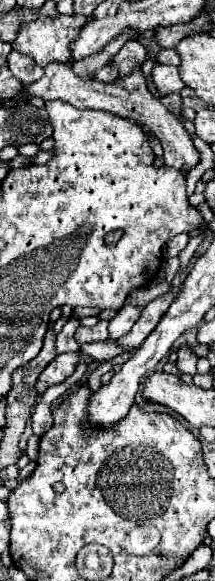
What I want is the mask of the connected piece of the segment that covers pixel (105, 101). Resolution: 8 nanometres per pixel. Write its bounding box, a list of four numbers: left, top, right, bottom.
[23,62,199,172]

